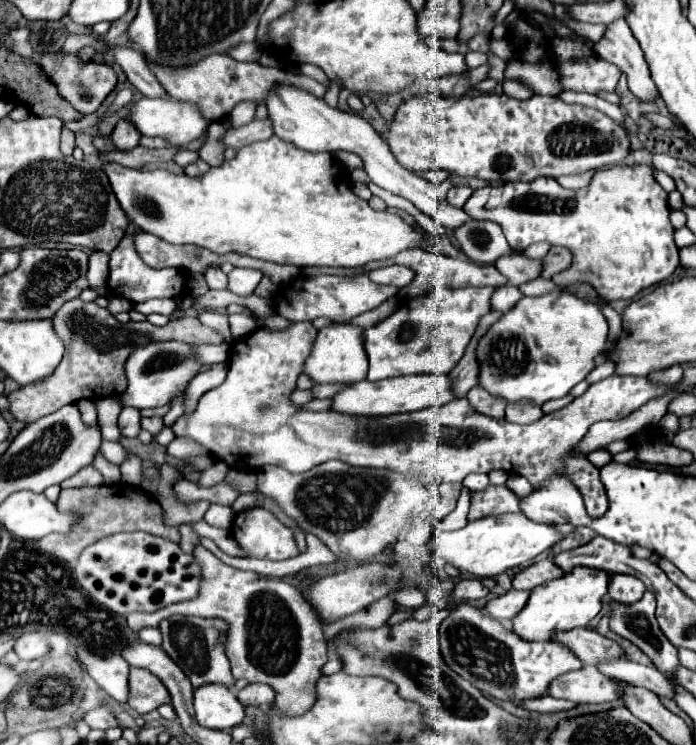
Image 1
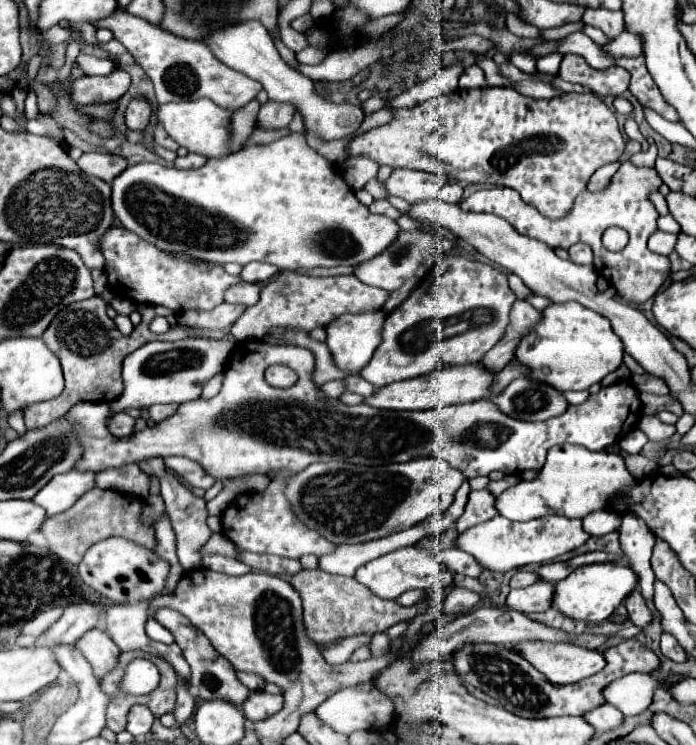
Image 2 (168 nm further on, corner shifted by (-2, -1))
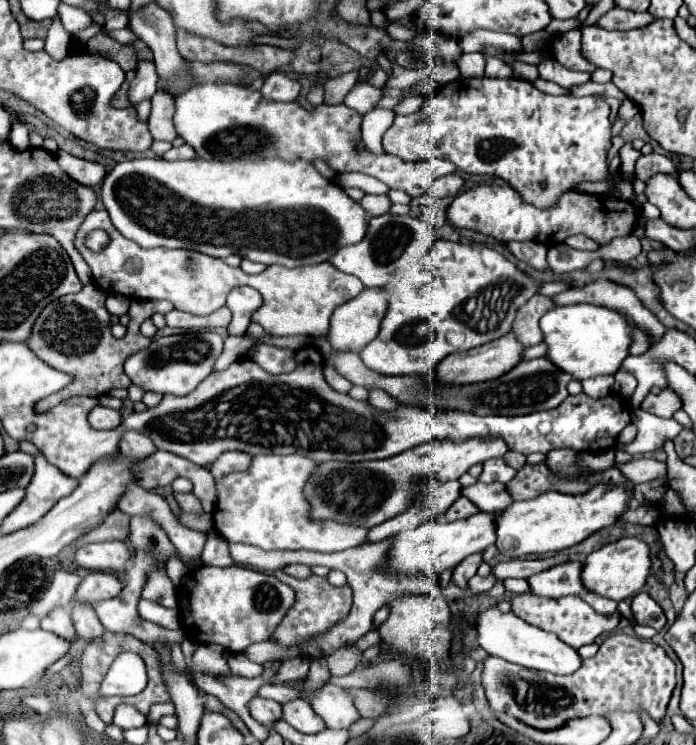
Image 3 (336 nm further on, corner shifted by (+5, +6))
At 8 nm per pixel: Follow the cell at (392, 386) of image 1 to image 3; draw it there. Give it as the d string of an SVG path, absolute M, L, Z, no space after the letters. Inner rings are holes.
M509 332L503 338L493 340L479 348L467 350L465 354L451 354L449 358L445 358L439 364L435 378L439 382L447 382L447 384L473 384L473 382L493 380L493 378L499 378L501 374L509 372L513 366L517 366L517 362L523 360L523 350L525 350L525 346L517 340L517 336L513 332Z

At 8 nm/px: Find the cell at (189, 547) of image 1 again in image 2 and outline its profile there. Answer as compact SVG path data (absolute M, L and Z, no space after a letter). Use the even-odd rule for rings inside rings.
M154 457L154 459L146 459L146 461L140 461L140 469L148 475L156 475L158 481L160 481L160 495L164 499L164 505L166 505L166 511L170 515L170 521L172 521L172 527L174 527L174 533L176 533L176 551L178 551L178 559L180 559L180 565L186 569L186 571L192 571L192 569L198 569L200 567L200 561L202 561L202 547L204 543L208 541L212 535L212 531L207 525L208 512L206 508L206 501L202 497L196 497L188 487L184 487L172 473L166 471L164 467L164 459L162 457Z

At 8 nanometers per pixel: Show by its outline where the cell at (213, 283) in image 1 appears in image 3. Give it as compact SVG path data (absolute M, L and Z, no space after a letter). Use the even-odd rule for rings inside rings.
M241 286L231 290L229 298L227 298L227 306L233 312L233 320L229 324L229 334L237 336L237 334L245 334L247 326L251 324L251 316L255 310L261 308L261 294L249 286Z

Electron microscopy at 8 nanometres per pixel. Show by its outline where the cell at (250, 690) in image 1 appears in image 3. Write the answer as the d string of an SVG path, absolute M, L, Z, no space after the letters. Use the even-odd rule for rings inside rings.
M255 696L249 702L249 710L251 710L251 716L265 726L271 726L273 722L281 720L281 704L275 700L265 700L265 698Z

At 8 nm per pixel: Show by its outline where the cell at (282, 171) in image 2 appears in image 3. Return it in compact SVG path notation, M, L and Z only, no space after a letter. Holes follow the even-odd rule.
M135 158L135 160L125 160L115 164L115 168L107 174L105 178L105 194L101 194L101 198L105 196L105 210L111 216L113 226L129 240L137 242L141 248L189 248L189 250L197 250L215 258L227 258L231 254L237 254L241 258L249 258L251 262L261 262L265 266L271 264L279 264L279 266L287 266L287 268L295 268L295 266L305 266L305 264L319 264L319 262L327 262L331 254L335 254L341 246L349 246L355 242L361 242L361 238L365 236L365 228L367 228L367 214L365 210L361 210L361 206L357 202L353 202L343 188L339 188L337 184L329 182L327 178L323 178L315 166L311 166L305 160L295 160L295 162L285 162L281 158L265 158L265 160L237 160L237 162L207 162L203 158L193 158L193 160L177 160L177 162L167 162L163 158Z

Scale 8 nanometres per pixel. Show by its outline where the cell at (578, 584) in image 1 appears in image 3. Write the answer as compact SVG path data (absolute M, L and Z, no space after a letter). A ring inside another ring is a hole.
M621 538L617 542L605 544L603 548L591 552L585 558L581 580L595 594L601 594L601 596L611 598L615 602L621 602L625 598L635 596L637 592L641 592L641 588L647 582L651 564L653 564L651 562L651 550L649 550L647 542L643 542L641 538Z

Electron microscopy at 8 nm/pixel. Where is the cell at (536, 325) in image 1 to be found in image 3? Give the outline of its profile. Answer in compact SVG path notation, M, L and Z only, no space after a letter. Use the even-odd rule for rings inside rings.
M593 304L555 306L541 318L541 330L549 346L549 360L577 380L615 374L629 356L629 346L633 342L633 326L619 312Z

